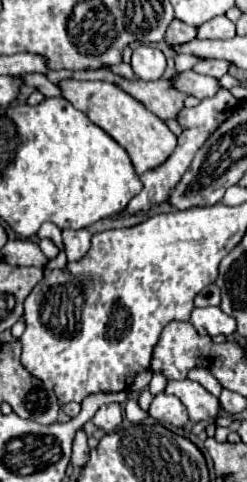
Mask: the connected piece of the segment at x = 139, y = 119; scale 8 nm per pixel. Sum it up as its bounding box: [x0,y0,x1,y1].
[61,81,177,175]

